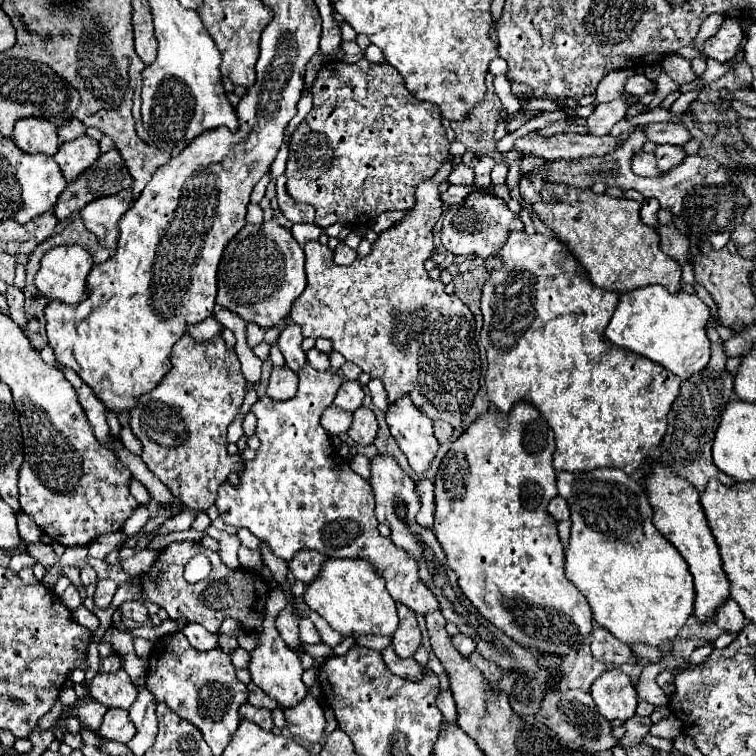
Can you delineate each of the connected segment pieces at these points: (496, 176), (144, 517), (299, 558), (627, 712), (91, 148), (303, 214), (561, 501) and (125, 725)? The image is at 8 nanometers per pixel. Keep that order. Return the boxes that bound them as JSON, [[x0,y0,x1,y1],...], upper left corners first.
[[487,164,507,194],[123,504,149,534],[289,550,327,584],[591,668,637,720],[53,136,99,184],[277,176,315,223],[549,494,569,520],[101,708,135,742]]

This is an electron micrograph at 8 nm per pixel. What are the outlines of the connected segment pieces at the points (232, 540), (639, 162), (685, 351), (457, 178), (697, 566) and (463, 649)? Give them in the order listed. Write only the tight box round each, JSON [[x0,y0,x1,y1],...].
[[205,526,241,568],[631,152,665,178],[605,286,711,380],[448,163,475,185],[645,462,731,624],[453,634,475,658]]

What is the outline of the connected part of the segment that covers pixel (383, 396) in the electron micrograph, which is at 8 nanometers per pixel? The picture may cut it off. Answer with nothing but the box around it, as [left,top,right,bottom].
[367,380,389,414]

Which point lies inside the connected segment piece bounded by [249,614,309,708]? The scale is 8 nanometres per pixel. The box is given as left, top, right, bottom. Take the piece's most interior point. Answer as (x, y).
(274, 668)

